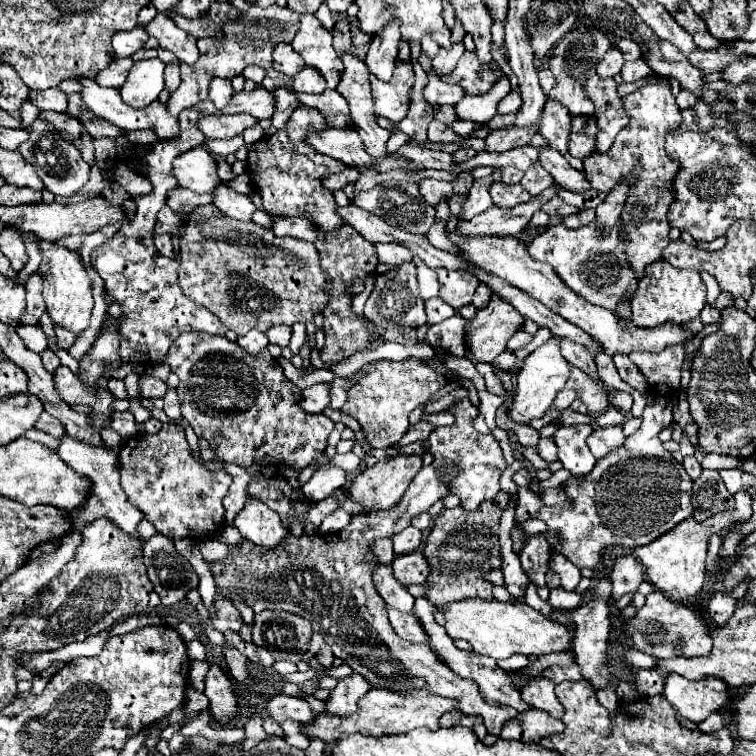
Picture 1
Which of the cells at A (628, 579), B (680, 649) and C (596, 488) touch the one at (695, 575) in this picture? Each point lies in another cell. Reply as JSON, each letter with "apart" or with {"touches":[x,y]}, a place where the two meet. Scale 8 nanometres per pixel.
{"A":{"touches":[642,566]},"B":{"touches":[667,597]},"C":{"touches":[664,534]}}

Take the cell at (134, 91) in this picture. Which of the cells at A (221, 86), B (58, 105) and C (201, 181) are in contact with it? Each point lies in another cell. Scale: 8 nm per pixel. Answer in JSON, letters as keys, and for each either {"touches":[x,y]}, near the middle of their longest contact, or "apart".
{"A":"apart","B":"apart","C":"apart"}

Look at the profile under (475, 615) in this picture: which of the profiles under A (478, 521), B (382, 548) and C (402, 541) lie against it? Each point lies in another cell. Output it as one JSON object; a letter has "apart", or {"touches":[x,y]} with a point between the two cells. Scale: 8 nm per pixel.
{"A":{"touches":[464,598]},"B":"apart","C":"apart"}

